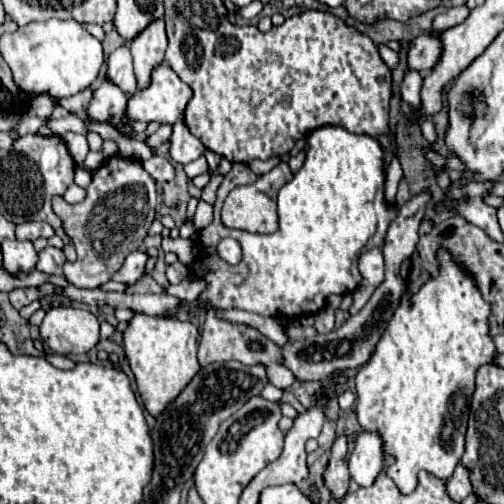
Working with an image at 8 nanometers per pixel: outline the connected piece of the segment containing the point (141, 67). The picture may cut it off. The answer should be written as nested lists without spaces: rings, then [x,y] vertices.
[[[151,22],[131,44],[129,50],[133,54],[133,68],[137,78],[137,88],[147,88],[151,84],[151,70],[163,64],[163,54],[167,48],[165,22]]]

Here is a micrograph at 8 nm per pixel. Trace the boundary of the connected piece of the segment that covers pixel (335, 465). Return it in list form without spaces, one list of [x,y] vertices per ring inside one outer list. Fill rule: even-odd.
[[[347,434],[337,436],[329,454],[327,468],[323,470],[323,484],[333,498],[343,498],[349,490],[351,476],[347,470],[347,446],[349,446]]]

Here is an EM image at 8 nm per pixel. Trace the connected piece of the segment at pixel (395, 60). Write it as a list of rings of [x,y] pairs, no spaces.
[[[379,46],[379,54],[381,54],[383,62],[385,62],[389,68],[395,68],[395,66],[399,64],[399,54],[393,52],[391,48],[387,48],[387,46]]]

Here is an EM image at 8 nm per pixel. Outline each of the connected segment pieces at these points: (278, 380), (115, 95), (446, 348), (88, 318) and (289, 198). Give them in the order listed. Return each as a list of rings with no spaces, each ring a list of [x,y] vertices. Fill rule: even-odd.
[[[209,308],[207,310],[207,318],[203,324],[203,334],[199,340],[199,352],[197,352],[199,364],[207,366],[213,362],[225,362],[225,360],[237,360],[245,366],[263,366],[267,370],[267,378],[273,386],[285,390],[289,386],[295,384],[295,376],[291,374],[291,370],[287,370],[287,366],[283,366],[283,354],[281,354],[281,346],[277,346],[275,342],[271,342],[269,338],[265,338],[263,334],[259,334],[259,330],[251,328],[251,326],[243,326],[243,324],[231,324],[227,320],[221,320],[215,316],[215,310]],[[285,372],[285,384],[281,374]]]
[[[103,80],[97,90],[93,90],[93,98],[87,106],[87,116],[97,122],[109,122],[119,132],[121,126],[131,126],[133,132],[143,132],[147,128],[145,122],[131,122],[131,118],[127,118],[127,96],[107,80]]]
[[[447,250],[439,252],[439,262],[439,276],[421,286],[411,298],[413,306],[409,296],[403,296],[375,354],[355,378],[359,426],[383,438],[383,454],[395,458],[385,472],[401,494],[417,488],[419,470],[443,482],[451,478],[463,456],[475,372],[481,364],[493,362],[495,354],[487,326],[491,306]]]
[[[57,306],[45,314],[41,338],[57,354],[85,354],[99,342],[99,322],[87,310]]]
[[[321,126],[317,128],[315,132],[309,134],[307,138],[307,158],[305,158],[305,164],[303,168],[293,176],[291,182],[287,182],[281,190],[279,190],[279,198],[277,198],[277,204],[279,204],[279,228],[273,232],[273,234],[251,234],[251,232],[245,232],[245,230],[235,230],[235,228],[227,228],[223,222],[221,222],[221,206],[227,198],[227,194],[235,188],[235,186],[243,186],[243,184],[251,184],[257,180],[257,176],[251,172],[251,168],[247,164],[233,164],[233,168],[229,170],[229,174],[223,176],[223,182],[221,186],[217,188],[217,202],[215,202],[215,220],[203,228],[199,232],[201,236],[201,244],[203,244],[203,262],[207,264],[217,264],[217,252],[215,252],[215,246],[219,240],[227,238],[227,236],[233,236],[241,248],[243,248],[243,260],[237,264],[237,266],[207,266],[209,268],[209,274],[205,276],[205,280],[209,282],[209,288],[199,296],[205,304],[211,304],[211,306],[217,306],[217,308],[241,308],[241,310],[249,310],[249,312],[255,312],[255,314],[261,314],[261,316],[277,316],[277,314],[283,314],[285,318],[293,318],[293,316],[301,316],[301,314],[315,314],[317,310],[321,310],[325,306],[325,300],[329,294],[351,294],[355,292],[355,288],[359,286],[361,282],[361,272],[357,268],[357,260],[359,260],[359,254],[363,252],[363,248],[369,244],[383,244],[385,240],[385,234],[387,234],[387,228],[389,224],[397,218],[399,210],[395,204],[389,204],[385,200],[385,160],[383,160],[383,148],[381,144],[371,138],[371,136],[357,136],[357,134],[351,134],[347,132],[345,128],[341,126]]]

